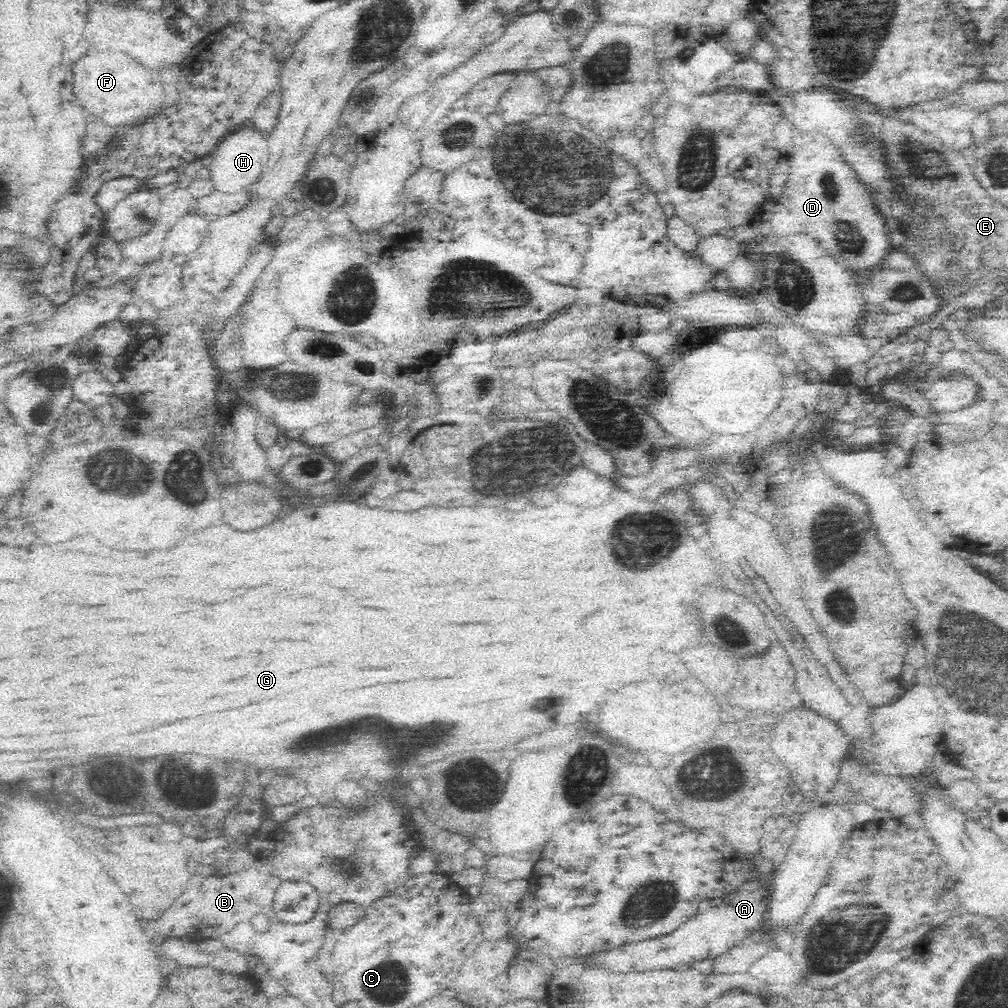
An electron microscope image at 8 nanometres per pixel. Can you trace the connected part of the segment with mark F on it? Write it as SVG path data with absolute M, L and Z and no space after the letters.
M98 52L94 56L84 56L78 64L72 66L72 90L82 102L82 106L98 116L100 120L106 120L114 126L124 126L136 122L136 118L150 116L164 104L164 86L172 82L162 82L160 72L140 66L138 62L130 62L124 54L112 54L112 52Z

